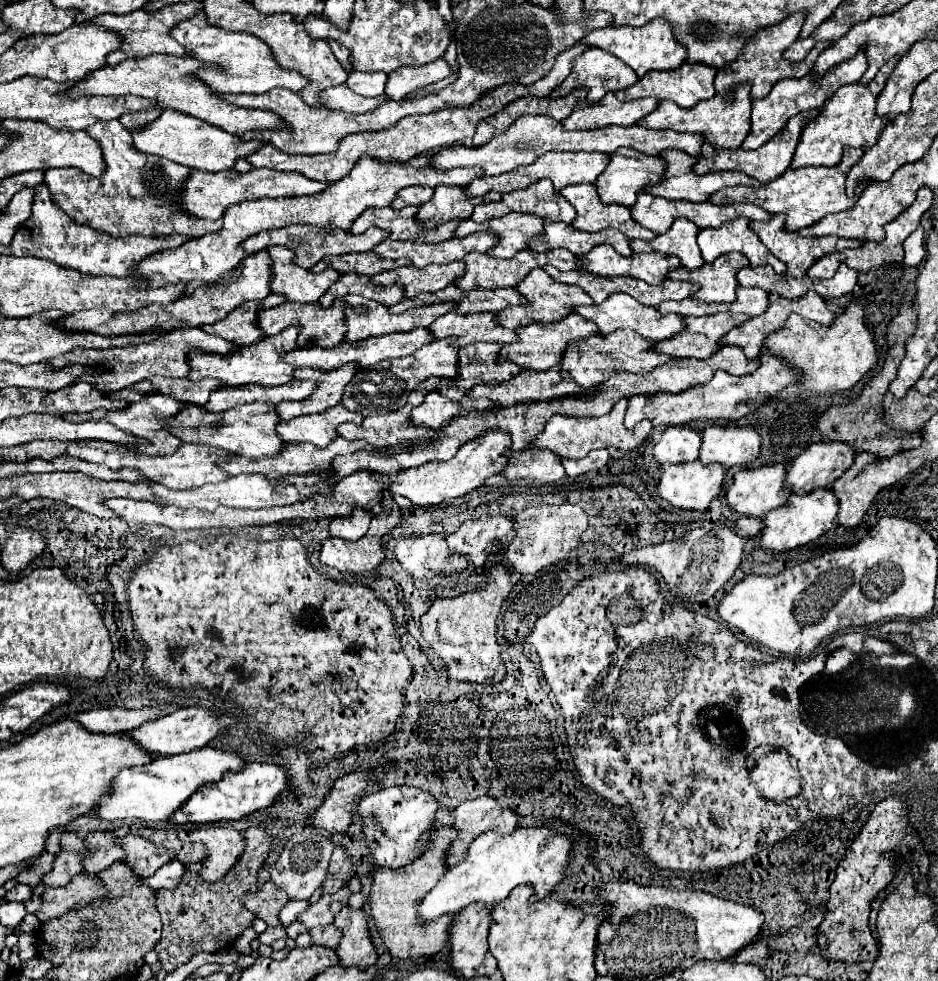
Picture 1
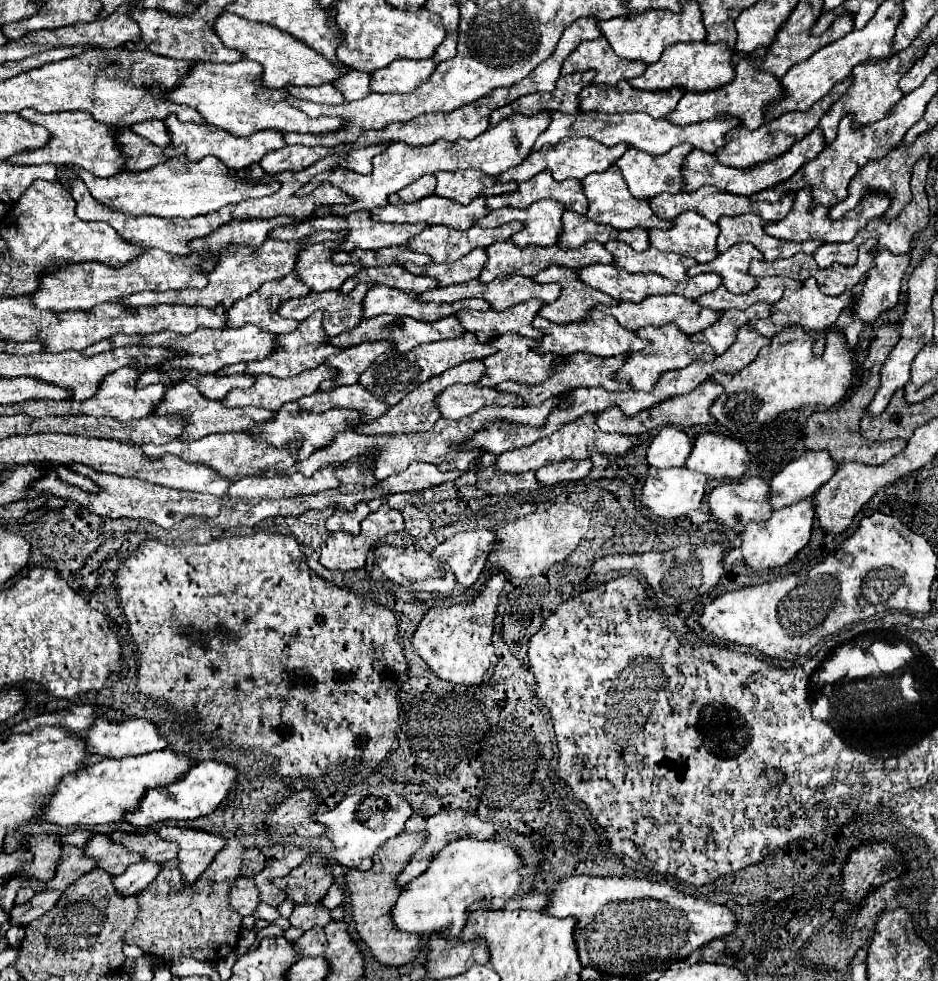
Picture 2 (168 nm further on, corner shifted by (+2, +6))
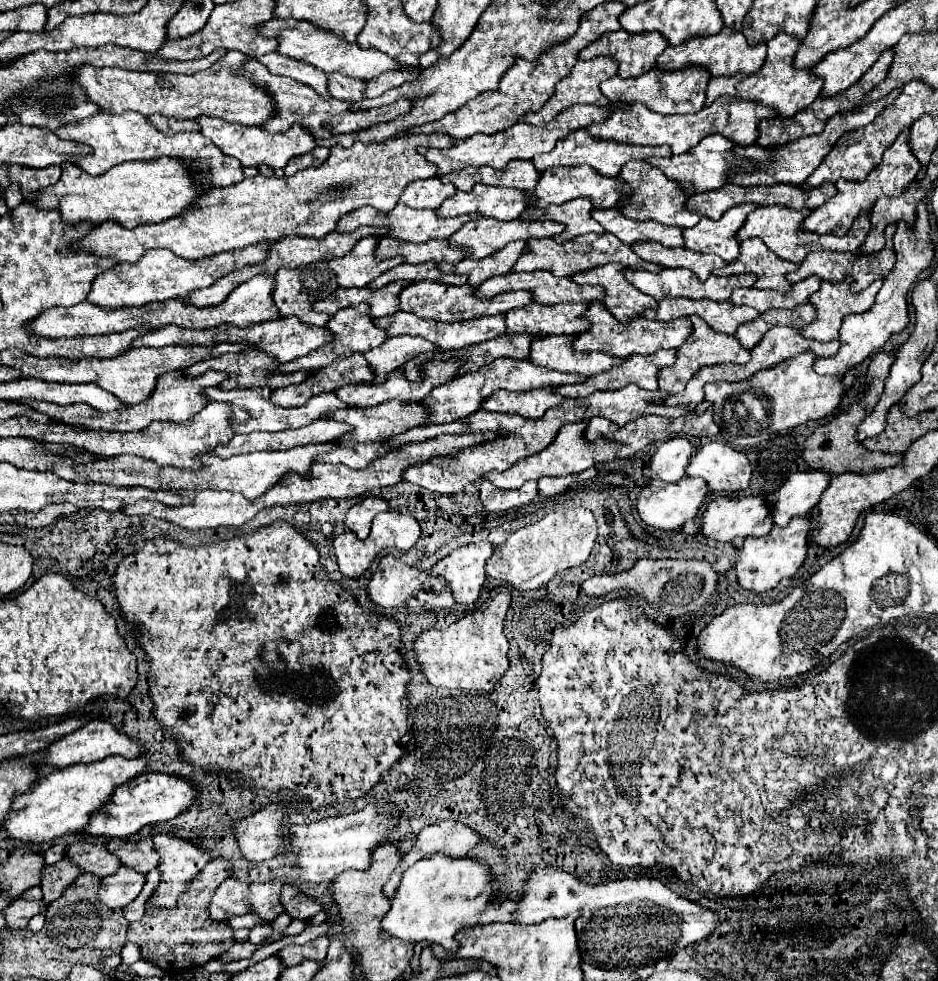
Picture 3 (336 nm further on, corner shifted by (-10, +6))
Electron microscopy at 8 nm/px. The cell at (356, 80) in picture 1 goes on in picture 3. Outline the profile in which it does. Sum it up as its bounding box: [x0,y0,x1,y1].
[327,72,365,102]

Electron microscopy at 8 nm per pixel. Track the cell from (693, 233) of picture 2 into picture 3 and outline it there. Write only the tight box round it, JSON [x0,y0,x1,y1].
[683,204,757,262]

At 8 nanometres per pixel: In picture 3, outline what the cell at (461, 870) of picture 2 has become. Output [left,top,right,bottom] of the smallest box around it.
[381,856,493,954]

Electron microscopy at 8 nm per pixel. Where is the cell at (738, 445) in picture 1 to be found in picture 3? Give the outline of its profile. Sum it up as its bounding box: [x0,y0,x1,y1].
[685,442,751,494]

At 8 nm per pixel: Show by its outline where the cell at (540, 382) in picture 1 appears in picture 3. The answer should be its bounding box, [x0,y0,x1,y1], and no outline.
[557,350,677,398]

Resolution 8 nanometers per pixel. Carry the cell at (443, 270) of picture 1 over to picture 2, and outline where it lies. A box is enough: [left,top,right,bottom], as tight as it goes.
[423,250,487,288]

